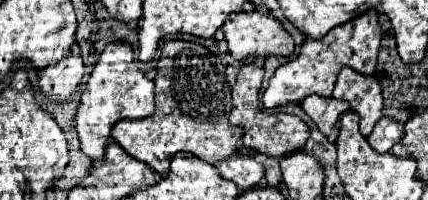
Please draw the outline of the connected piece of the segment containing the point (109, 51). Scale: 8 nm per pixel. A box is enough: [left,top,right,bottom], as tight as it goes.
[74,42,154,160]

